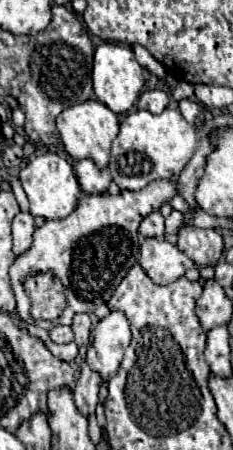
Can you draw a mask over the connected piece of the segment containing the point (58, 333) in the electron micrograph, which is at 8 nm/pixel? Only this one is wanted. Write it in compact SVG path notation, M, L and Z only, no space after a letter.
M56 326L54 330L50 330L50 338L56 344L68 344L74 340L74 334L72 334L70 326Z

